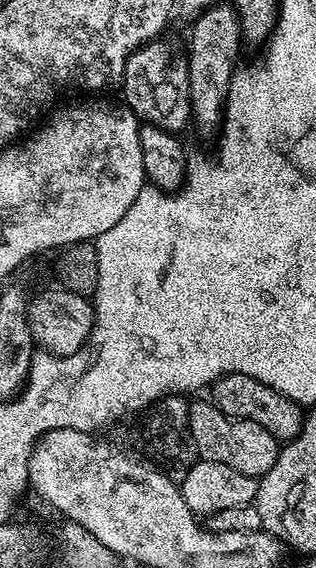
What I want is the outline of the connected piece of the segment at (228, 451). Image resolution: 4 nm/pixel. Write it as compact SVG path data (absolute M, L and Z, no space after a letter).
M204 400L195 402L191 411L186 411L189 435L195 441L195 450L198 457L204 462L225 464L237 472L256 480L262 478L277 460L281 449L280 439L274 438L261 424L253 424L248 418L228 418L225 412L215 407L214 402Z

